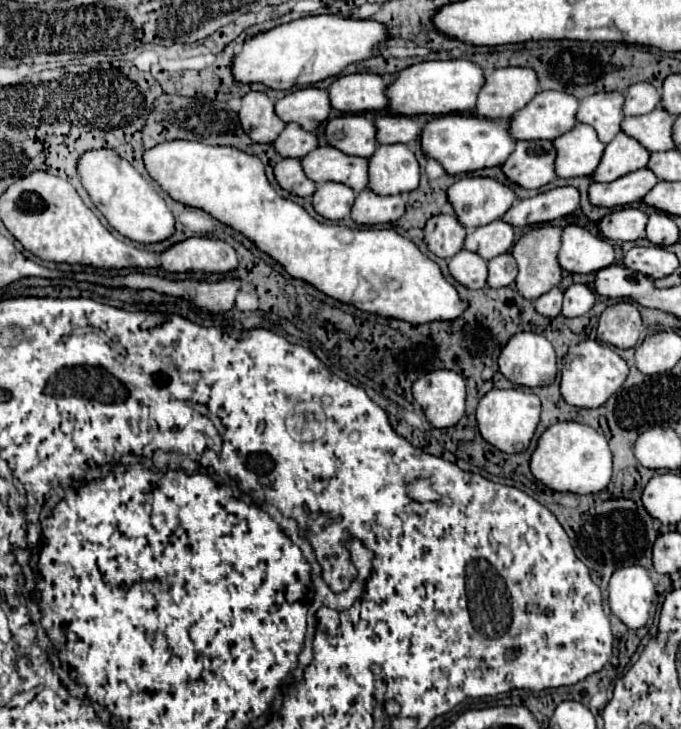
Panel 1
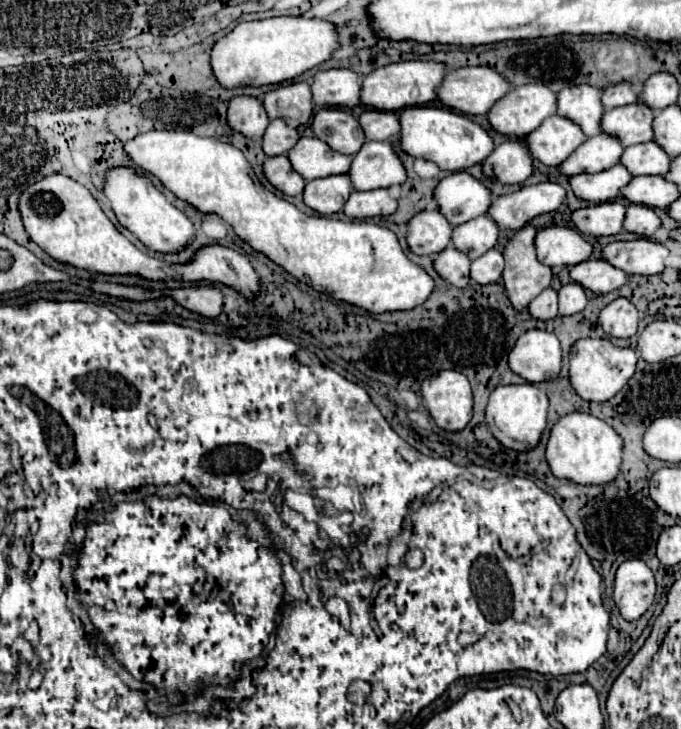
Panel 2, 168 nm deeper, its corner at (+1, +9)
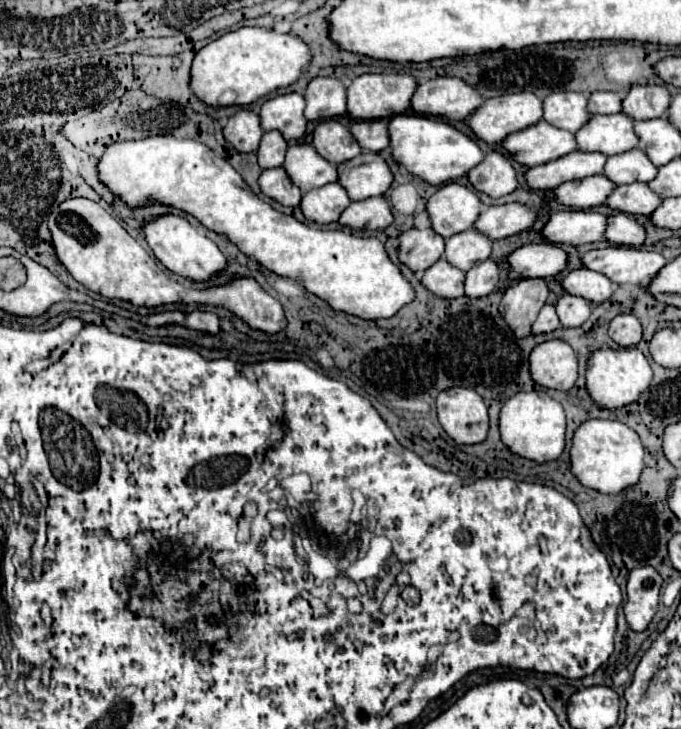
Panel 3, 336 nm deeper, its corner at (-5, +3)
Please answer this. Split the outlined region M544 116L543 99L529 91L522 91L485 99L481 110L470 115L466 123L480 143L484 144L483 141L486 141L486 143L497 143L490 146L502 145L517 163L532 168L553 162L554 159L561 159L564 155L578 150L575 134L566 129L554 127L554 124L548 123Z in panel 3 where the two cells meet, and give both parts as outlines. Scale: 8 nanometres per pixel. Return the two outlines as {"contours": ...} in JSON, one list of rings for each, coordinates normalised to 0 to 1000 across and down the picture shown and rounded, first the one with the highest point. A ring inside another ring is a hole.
{"contours":[[[[767,125],[712,136],[706,151],[690,158],[684,169],[698,184],[698,191],[705,196],[711,198],[709,193],[714,193],[714,196],[730,196],[720,200],[733,200],[742,195],[742,191],[747,189],[747,185],[789,173],[790,167],[799,165],[799,159],[797,136],[793,136],[784,128],[777,128],[777,125]]],[[[800,163],[777,178],[747,185],[737,200],[759,224],[777,230],[812,222],[814,218],[824,218],[849,206],[849,195],[841,181],[814,174],[814,170]]]]}

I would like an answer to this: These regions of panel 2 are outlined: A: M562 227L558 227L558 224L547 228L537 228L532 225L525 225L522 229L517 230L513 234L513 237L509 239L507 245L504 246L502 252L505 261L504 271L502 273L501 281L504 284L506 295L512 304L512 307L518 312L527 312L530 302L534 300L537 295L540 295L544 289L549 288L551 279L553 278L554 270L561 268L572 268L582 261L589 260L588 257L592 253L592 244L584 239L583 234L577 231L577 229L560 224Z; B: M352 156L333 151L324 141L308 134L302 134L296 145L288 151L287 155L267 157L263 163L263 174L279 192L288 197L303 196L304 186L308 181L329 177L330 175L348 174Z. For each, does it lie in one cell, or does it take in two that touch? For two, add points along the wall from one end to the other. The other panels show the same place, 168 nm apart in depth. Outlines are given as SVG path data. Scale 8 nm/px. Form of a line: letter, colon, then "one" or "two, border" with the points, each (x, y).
A: two, border (540, 228), (534, 238), (535, 256), (540, 262), (554, 269)
B: two, border (287, 155), (291, 166), (306, 182)

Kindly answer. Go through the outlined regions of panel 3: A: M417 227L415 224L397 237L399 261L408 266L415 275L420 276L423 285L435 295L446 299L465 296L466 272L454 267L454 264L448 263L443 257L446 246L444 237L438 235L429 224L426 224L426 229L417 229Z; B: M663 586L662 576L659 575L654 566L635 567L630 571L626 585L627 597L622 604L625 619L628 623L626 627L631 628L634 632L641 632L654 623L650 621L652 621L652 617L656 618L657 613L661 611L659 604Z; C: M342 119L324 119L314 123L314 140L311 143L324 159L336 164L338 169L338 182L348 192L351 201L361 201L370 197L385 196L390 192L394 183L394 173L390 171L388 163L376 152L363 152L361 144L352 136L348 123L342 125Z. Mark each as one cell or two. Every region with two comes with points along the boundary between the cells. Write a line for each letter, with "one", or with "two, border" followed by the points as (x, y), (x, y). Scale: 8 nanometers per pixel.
A: two, border (442, 255), (431, 265), (419, 275)
B: one
C: two, border (362, 152), (356, 157), (349, 158), (337, 165)

